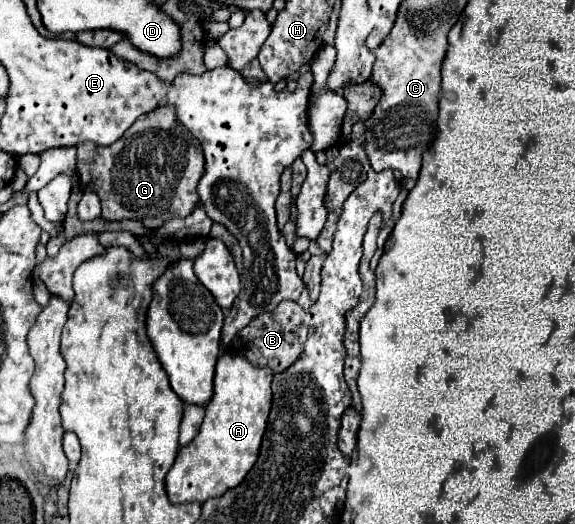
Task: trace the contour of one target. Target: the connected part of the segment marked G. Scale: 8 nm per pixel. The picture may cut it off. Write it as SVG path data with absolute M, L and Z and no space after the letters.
M163 106L139 116L139 120L111 146L99 146L95 142L83 142L77 146L77 172L81 188L99 194L103 206L101 216L105 220L133 218L143 222L147 228L159 228L167 220L185 218L193 208L197 208L197 184L205 174L205 158L199 140L179 124L175 106Z

